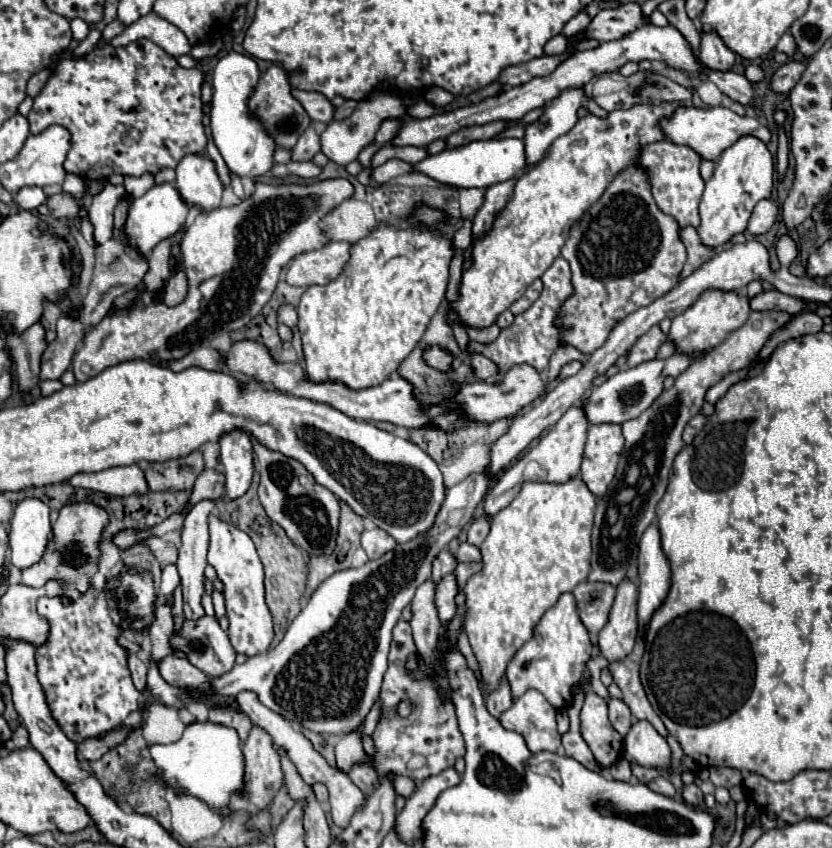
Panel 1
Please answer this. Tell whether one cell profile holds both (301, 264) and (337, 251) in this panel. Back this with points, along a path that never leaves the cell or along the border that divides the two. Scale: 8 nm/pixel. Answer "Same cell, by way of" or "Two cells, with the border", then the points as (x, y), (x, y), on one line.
Same cell, by way of (319, 257)

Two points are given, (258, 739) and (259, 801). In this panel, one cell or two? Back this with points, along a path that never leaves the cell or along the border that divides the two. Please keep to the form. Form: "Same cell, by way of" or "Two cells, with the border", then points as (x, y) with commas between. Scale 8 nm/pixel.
Same cell, by way of (265, 768)

